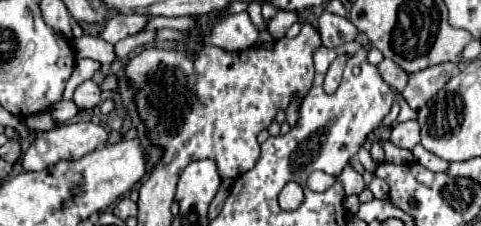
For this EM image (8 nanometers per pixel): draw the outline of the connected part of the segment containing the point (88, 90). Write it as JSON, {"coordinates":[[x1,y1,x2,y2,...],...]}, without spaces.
{"coordinates":[[85,80,75,90,73,100,75,100,75,104,79,108,95,108,97,104,101,104,101,90,99,90,99,86,93,80]]}

